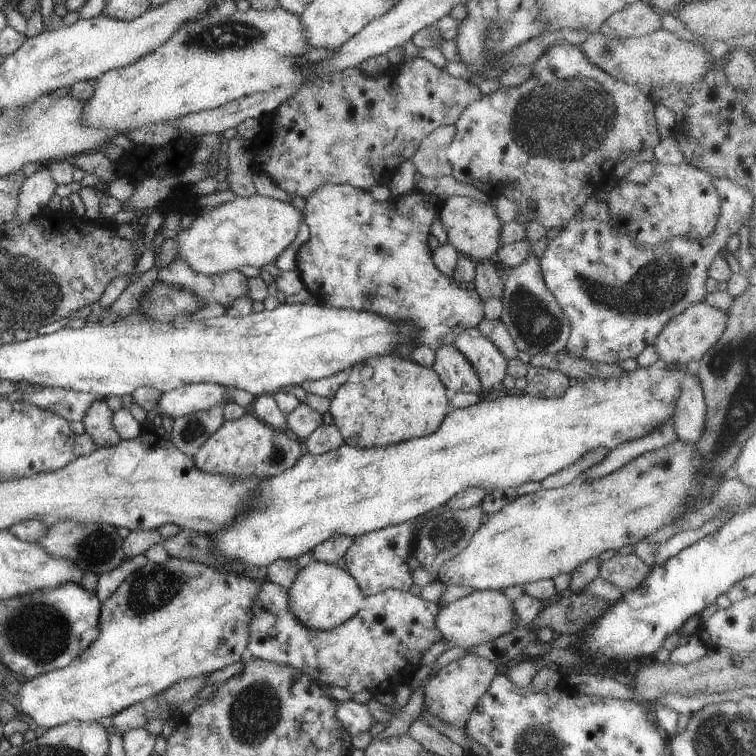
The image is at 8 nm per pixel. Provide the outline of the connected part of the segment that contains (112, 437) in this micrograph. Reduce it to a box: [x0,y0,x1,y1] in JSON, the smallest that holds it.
[80,398,120,447]

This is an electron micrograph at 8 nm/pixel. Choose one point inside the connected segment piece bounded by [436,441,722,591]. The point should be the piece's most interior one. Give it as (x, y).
(547, 532)

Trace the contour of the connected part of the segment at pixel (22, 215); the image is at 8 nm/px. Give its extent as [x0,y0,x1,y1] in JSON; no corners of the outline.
[16,165,56,222]

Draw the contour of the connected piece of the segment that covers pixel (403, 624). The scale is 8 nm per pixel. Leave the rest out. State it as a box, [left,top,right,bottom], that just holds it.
[246,580,442,694]

